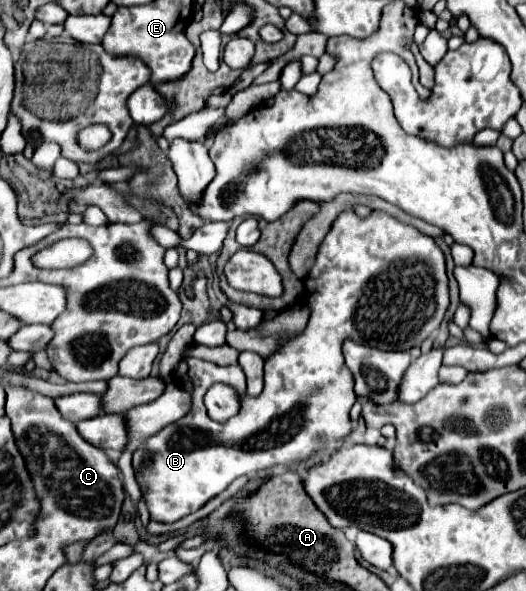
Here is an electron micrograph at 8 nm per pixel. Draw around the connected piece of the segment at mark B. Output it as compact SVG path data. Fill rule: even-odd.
M347 209L335 217L327 237L319 245L315 265L303 281L301 303L311 311L309 323L297 337L283 339L279 349L265 359L264 388L258 397L244 395L246 379L239 364L222 367L193 357L185 357L179 363L173 381L179 389L191 393L191 411L147 439L145 461L141 469L135 471L135 481L143 491L143 499L153 521L175 523L201 509L237 477L253 475L259 469L299 463L313 451L349 435L349 409L357 395L353 391L353 373L343 363L343 341L353 339L361 345L385 351L409 351L411 347L421 345L439 327L449 307L445 255L433 237L421 233L413 225L397 221L385 211L375 209L367 217L357 217ZM215 383L233 386L240 394L239 413L225 423L213 421L203 405L203 395Z

